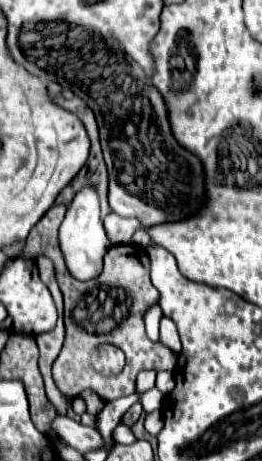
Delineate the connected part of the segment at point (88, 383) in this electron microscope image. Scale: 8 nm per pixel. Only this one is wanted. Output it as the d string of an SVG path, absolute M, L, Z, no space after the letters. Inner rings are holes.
M52 206L42 220L30 230L28 242L24 248L26 258L36 258L46 254L52 258L58 284L64 294L64 324L66 324L66 342L62 346L60 356L52 366L54 382L64 394L80 394L84 390L94 390L100 398L120 398L128 396L136 389L136 379L140 370L172 370L176 366L176 358L172 352L148 340L144 330L144 314L150 306L158 304L158 290L150 282L150 260L144 248L134 244L110 246L104 256L104 270L98 278L90 282L78 282L68 274L66 262L62 258L62 250L58 246L58 226L62 224L62 216L66 214L66 206ZM120 312L120 320L118 320ZM112 326L112 328L110 328ZM108 330L108 332L94 332ZM100 344L114 344L126 354L126 366L116 376L104 376L94 370L90 356Z

